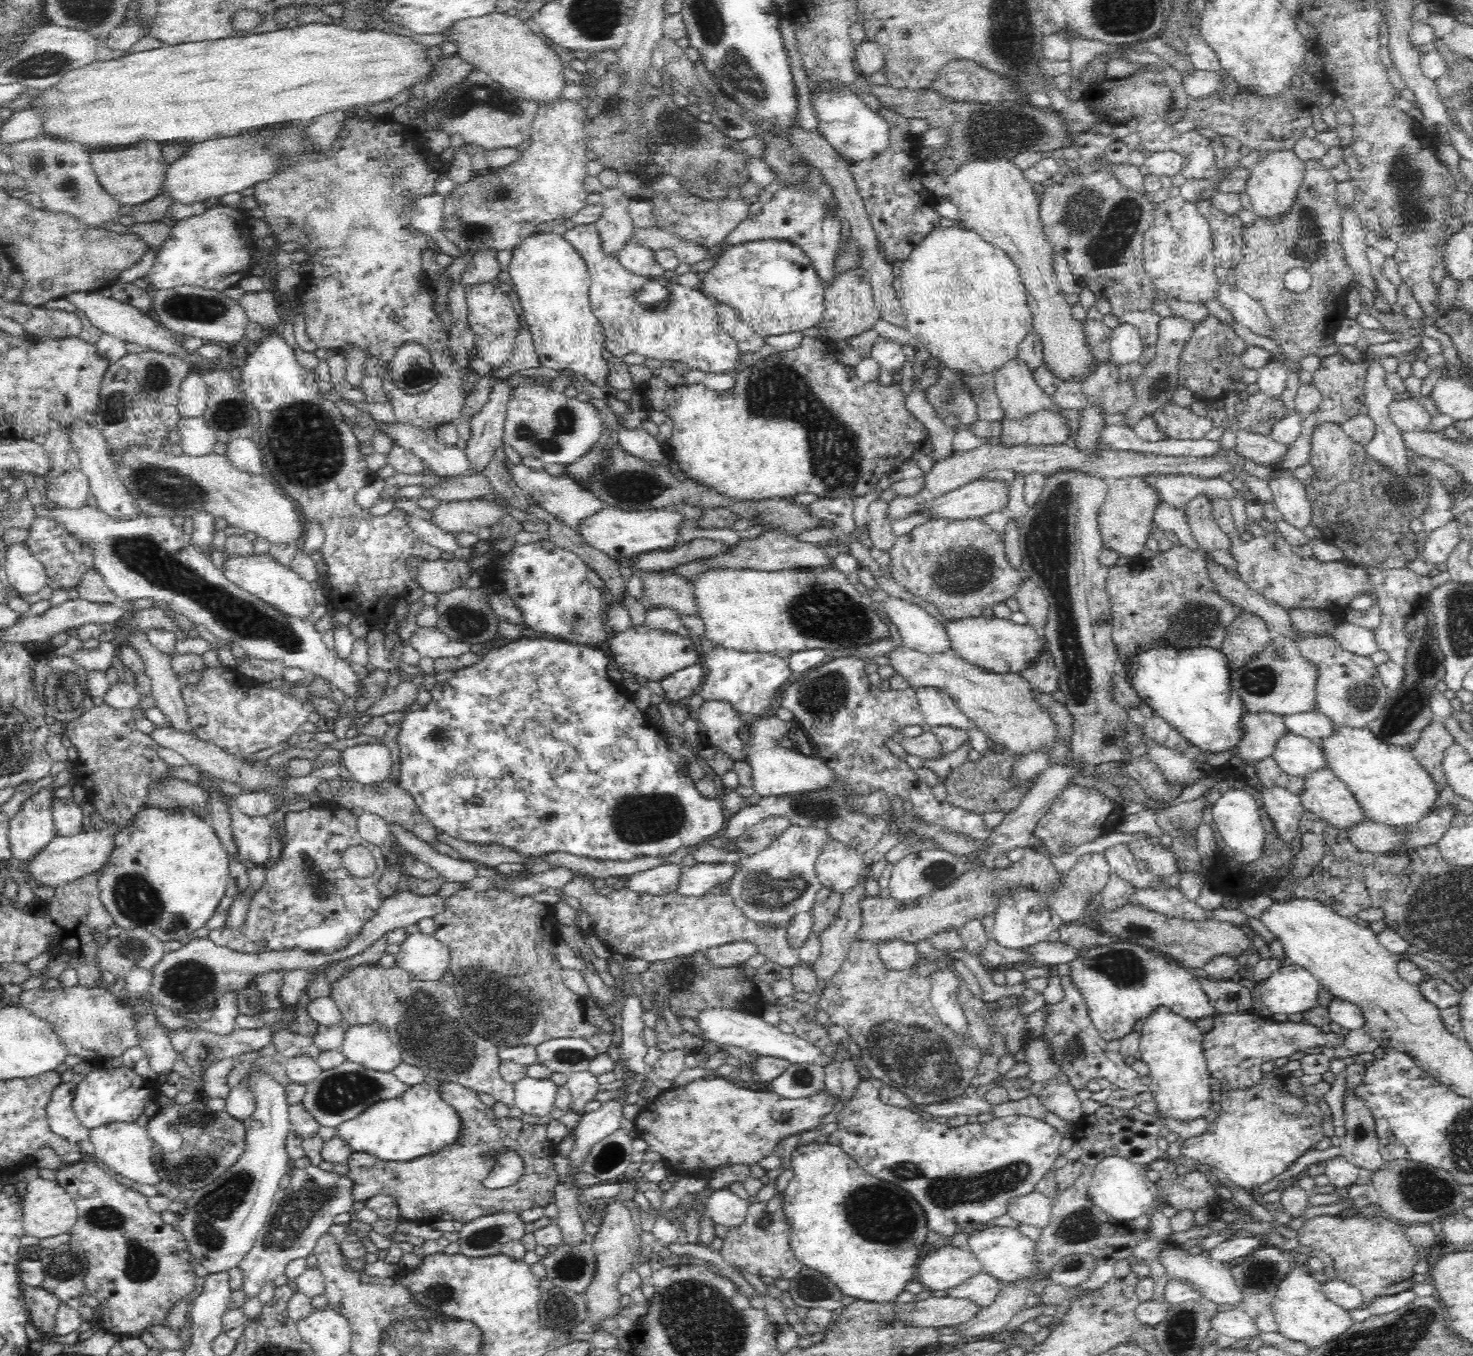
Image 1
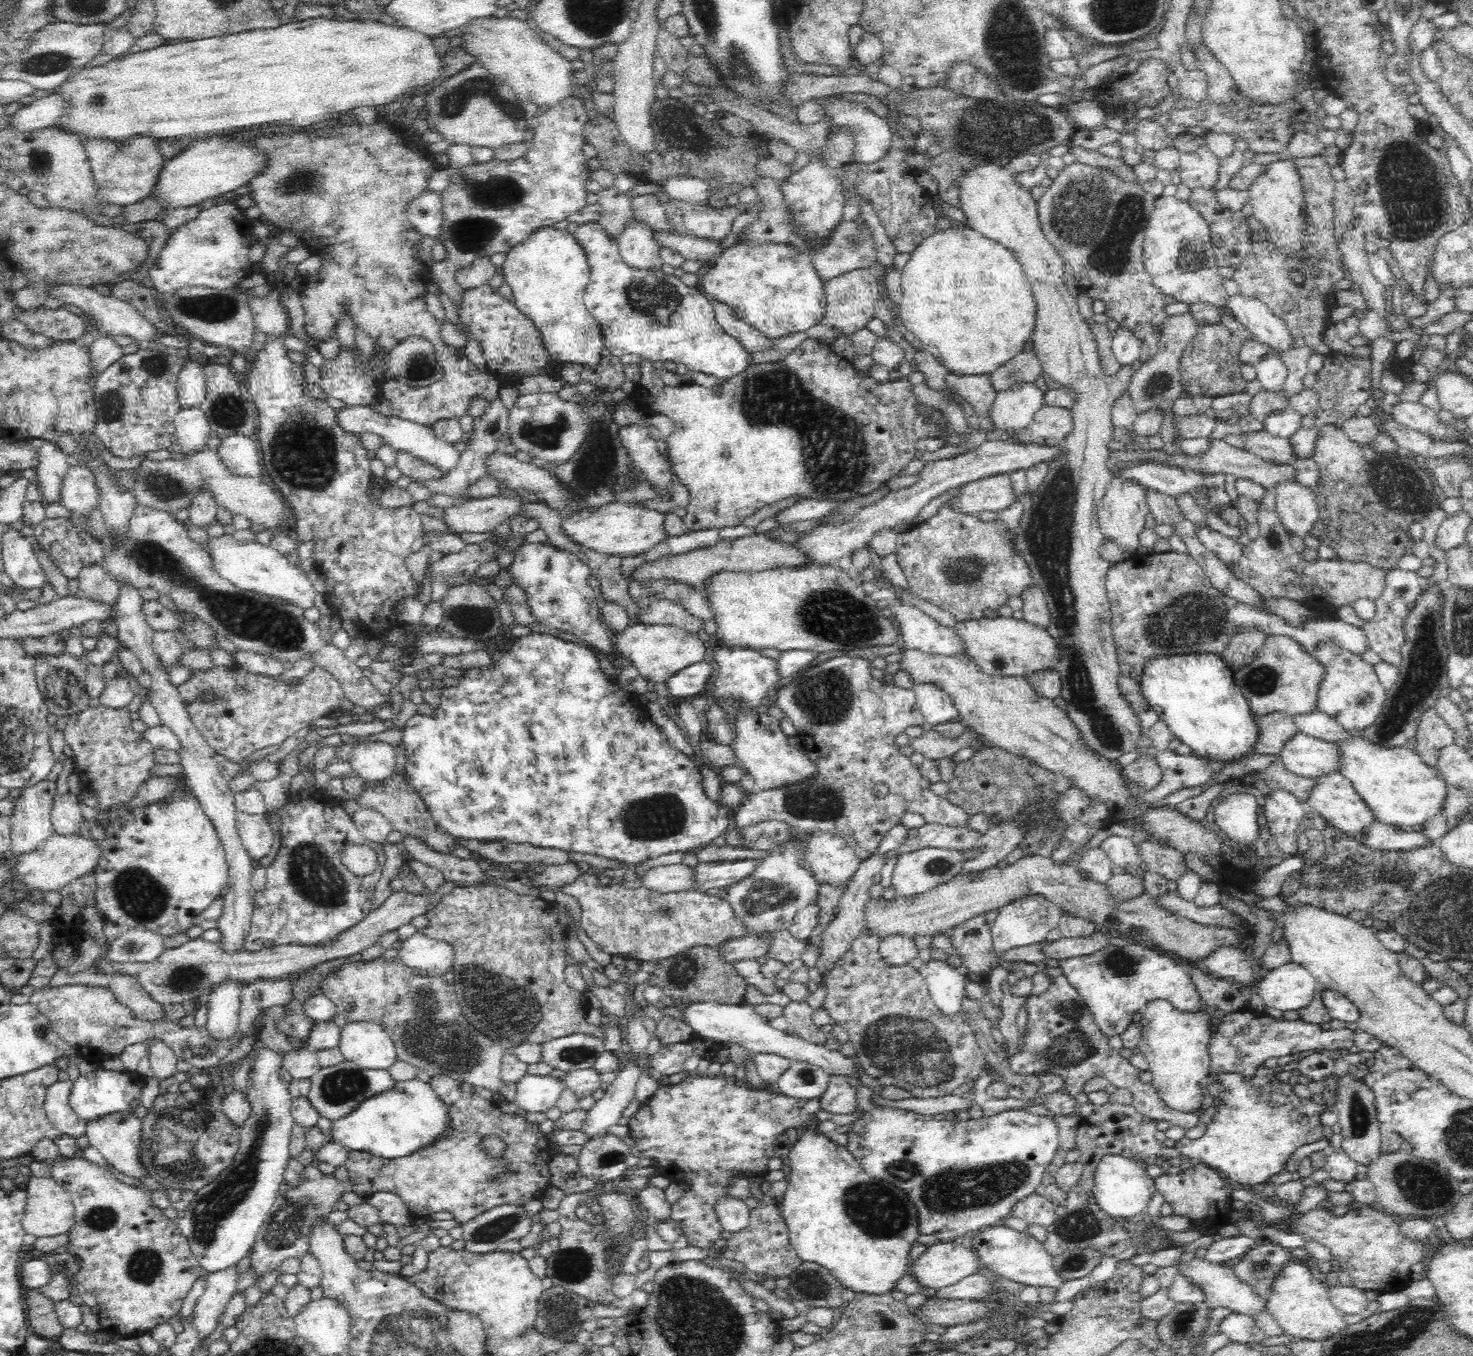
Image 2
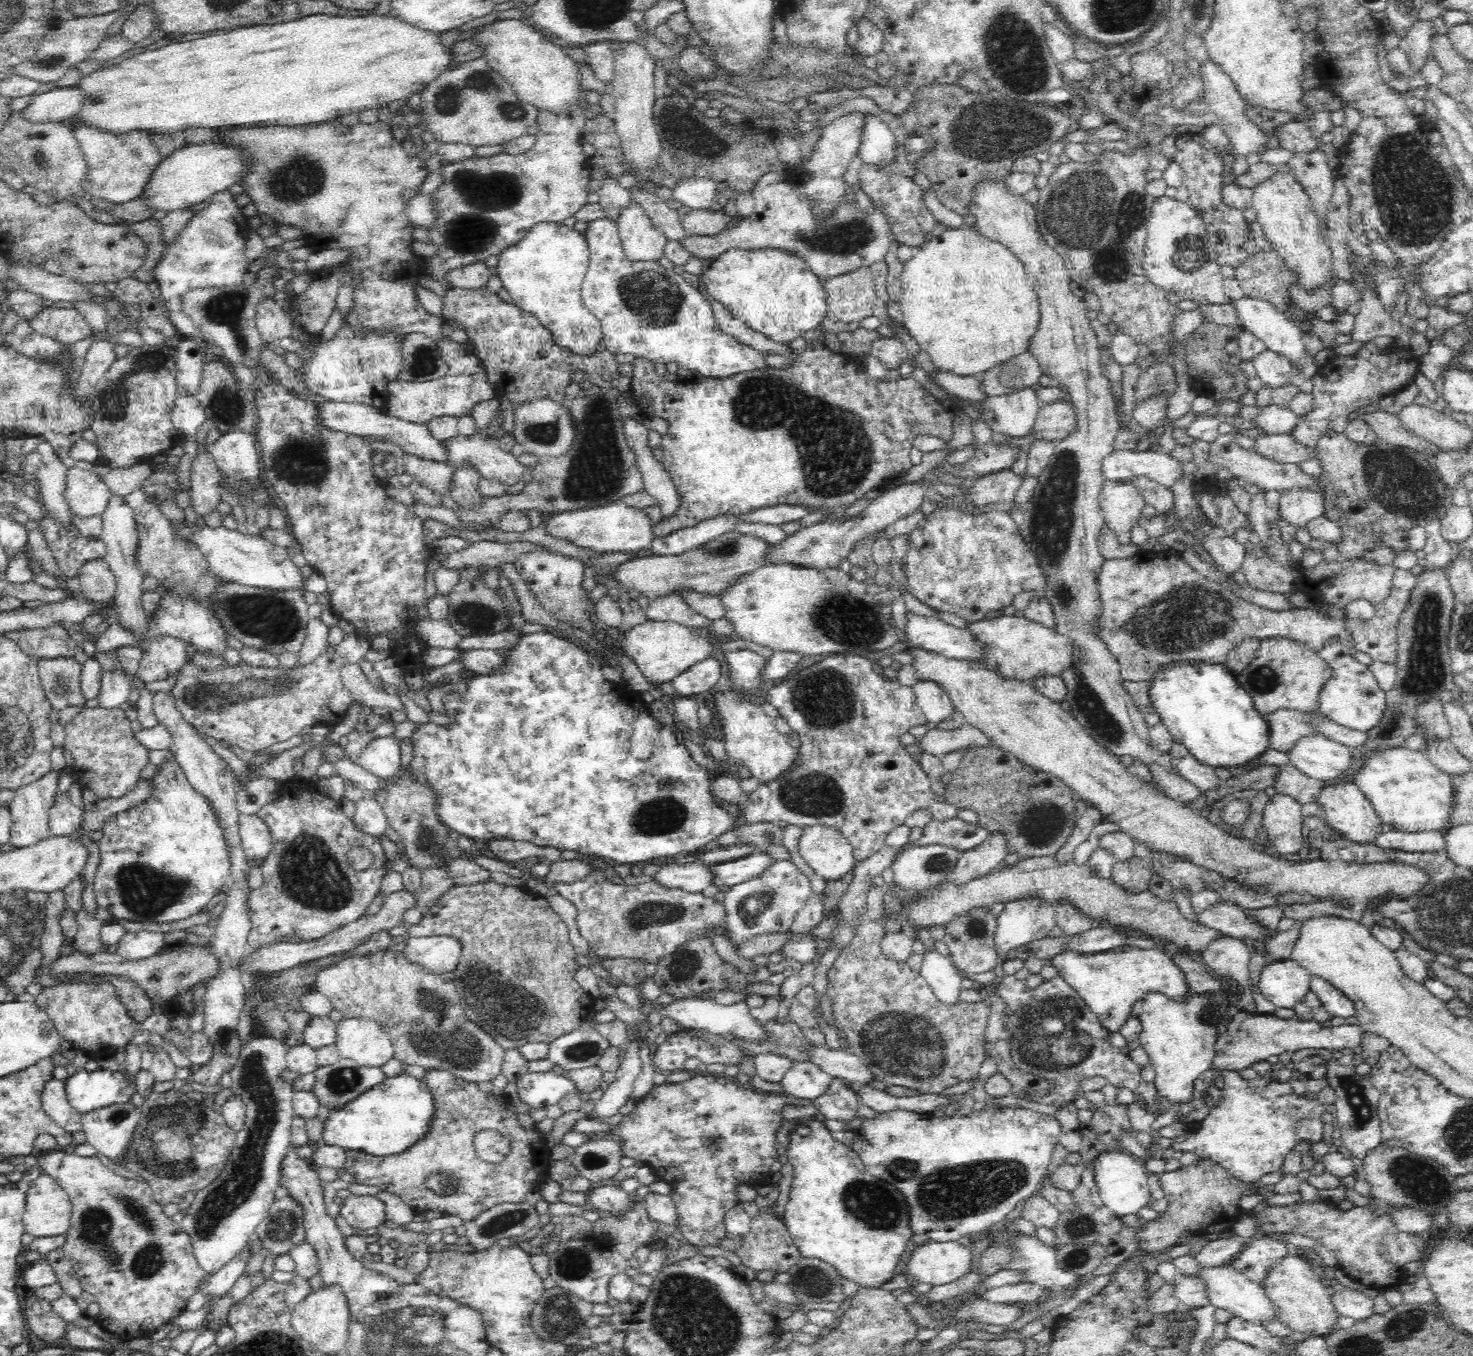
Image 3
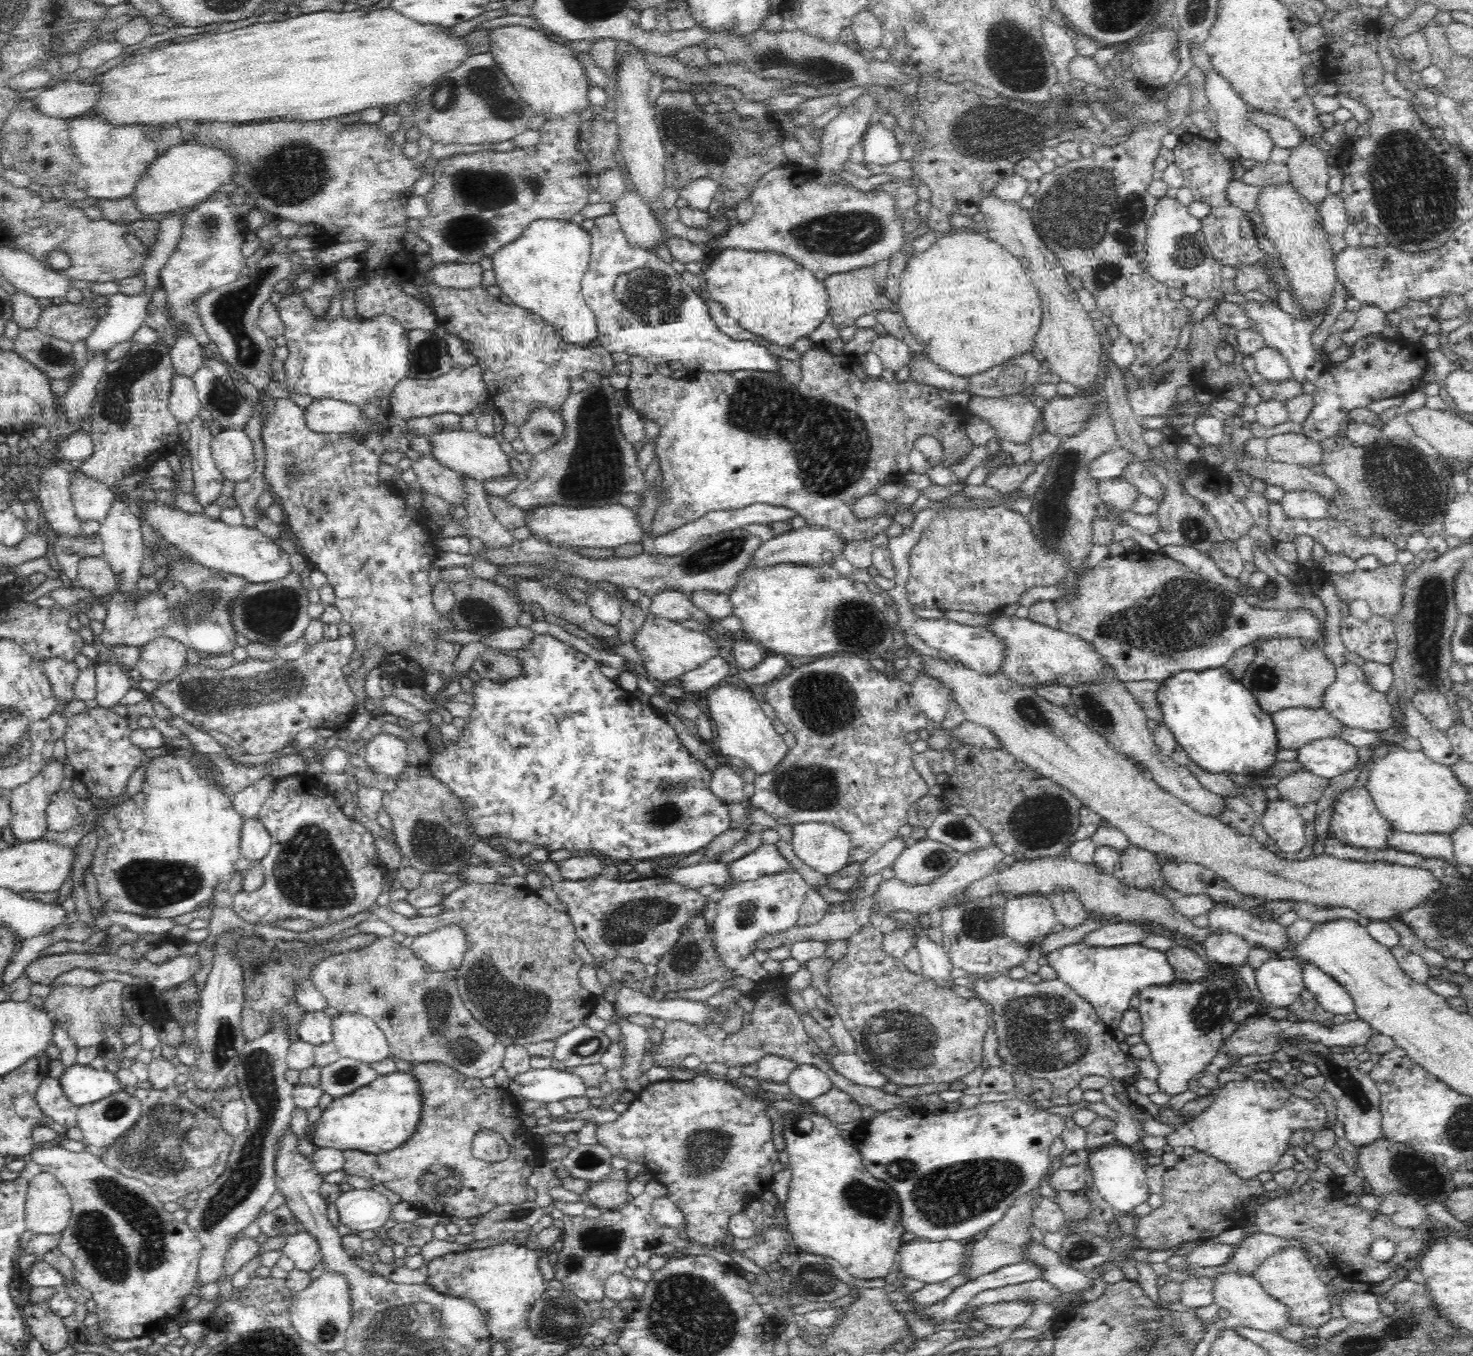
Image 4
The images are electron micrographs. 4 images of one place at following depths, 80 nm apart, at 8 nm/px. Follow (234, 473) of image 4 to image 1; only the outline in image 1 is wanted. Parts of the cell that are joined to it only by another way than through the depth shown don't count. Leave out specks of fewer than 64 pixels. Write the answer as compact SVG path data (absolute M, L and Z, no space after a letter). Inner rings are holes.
M236 438L228 442L225 454L240 470L255 475L266 473L262 451L252 439Z

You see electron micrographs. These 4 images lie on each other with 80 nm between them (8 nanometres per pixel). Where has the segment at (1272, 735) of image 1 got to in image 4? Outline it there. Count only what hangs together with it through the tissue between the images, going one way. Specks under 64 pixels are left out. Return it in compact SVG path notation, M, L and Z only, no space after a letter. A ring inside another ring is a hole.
M1285 708L1271 714L1276 727L1276 746L1280 750L1296 750L1300 745L1315 739L1338 738L1338 732L1344 728L1329 712L1320 708Z

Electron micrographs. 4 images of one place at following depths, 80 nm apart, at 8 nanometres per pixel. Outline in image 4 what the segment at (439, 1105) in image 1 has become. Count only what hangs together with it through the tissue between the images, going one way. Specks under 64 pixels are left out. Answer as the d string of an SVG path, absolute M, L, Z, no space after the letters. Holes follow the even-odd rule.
M398 1072L392 1075L379 1076L365 1088L359 1089L351 1096L332 1101L323 1112L314 1134L310 1140L319 1148L336 1148L338 1150L360 1150L367 1154L380 1155L400 1149L417 1133L425 1108L421 1085L410 1073Z

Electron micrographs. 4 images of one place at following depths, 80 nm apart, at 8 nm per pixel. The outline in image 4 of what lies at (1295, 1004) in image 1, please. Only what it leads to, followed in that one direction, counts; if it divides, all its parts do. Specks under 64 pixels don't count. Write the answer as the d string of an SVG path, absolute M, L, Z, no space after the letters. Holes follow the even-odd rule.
M1290 955L1270 957L1255 970L1255 982L1271 1007L1288 1007L1306 990L1302 964Z

